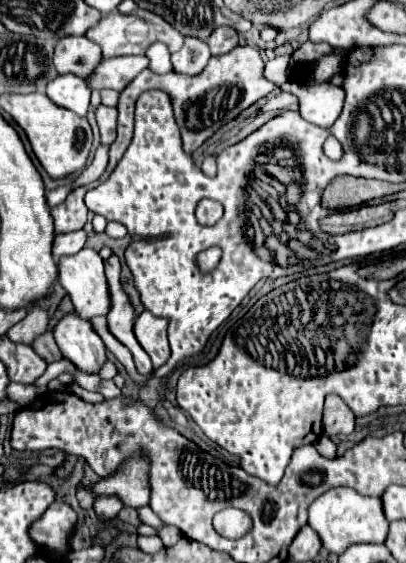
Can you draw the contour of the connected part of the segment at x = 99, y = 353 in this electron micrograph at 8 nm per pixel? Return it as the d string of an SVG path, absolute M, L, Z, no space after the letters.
M65 314L55 324L53 336L61 354L85 372L99 372L107 360L107 348L101 336L93 330L89 320L83 320L77 314Z

